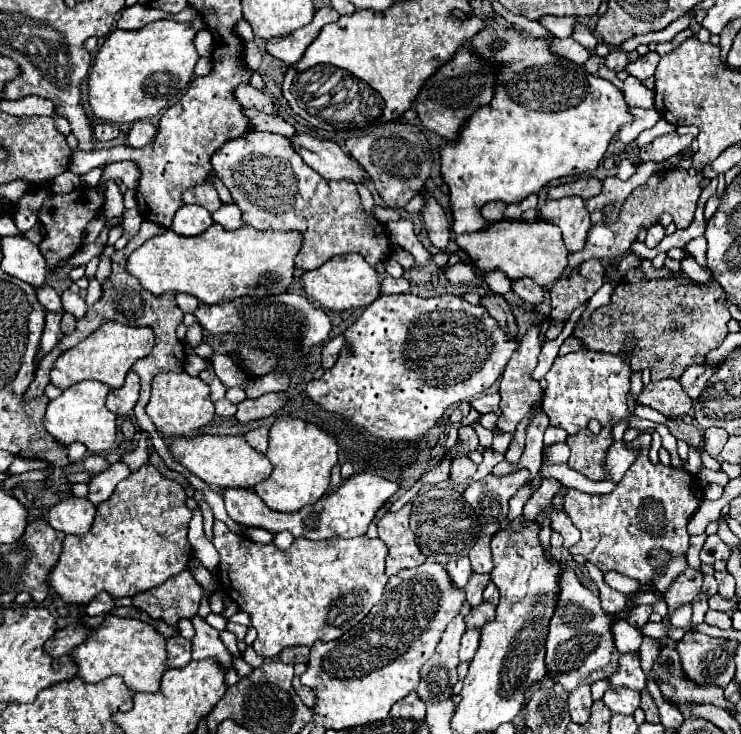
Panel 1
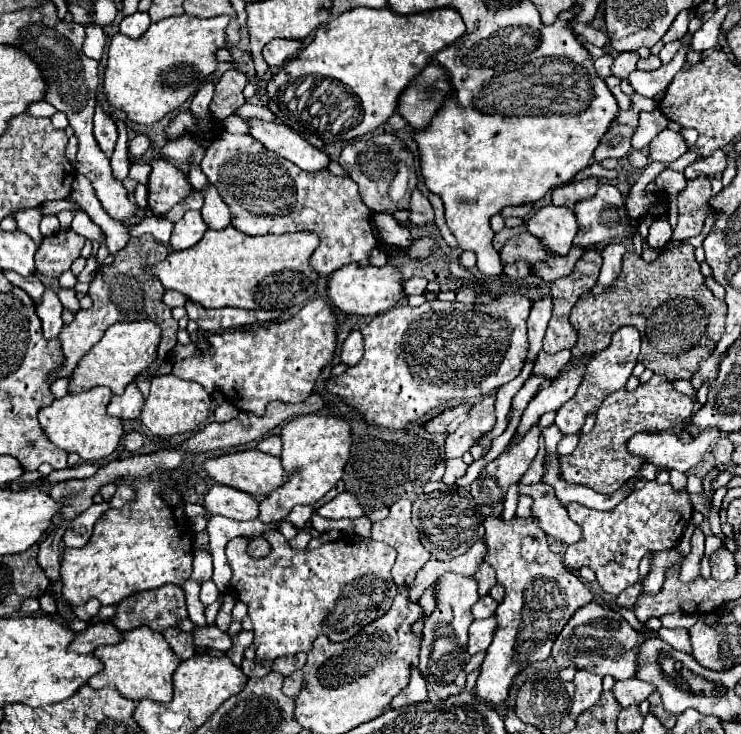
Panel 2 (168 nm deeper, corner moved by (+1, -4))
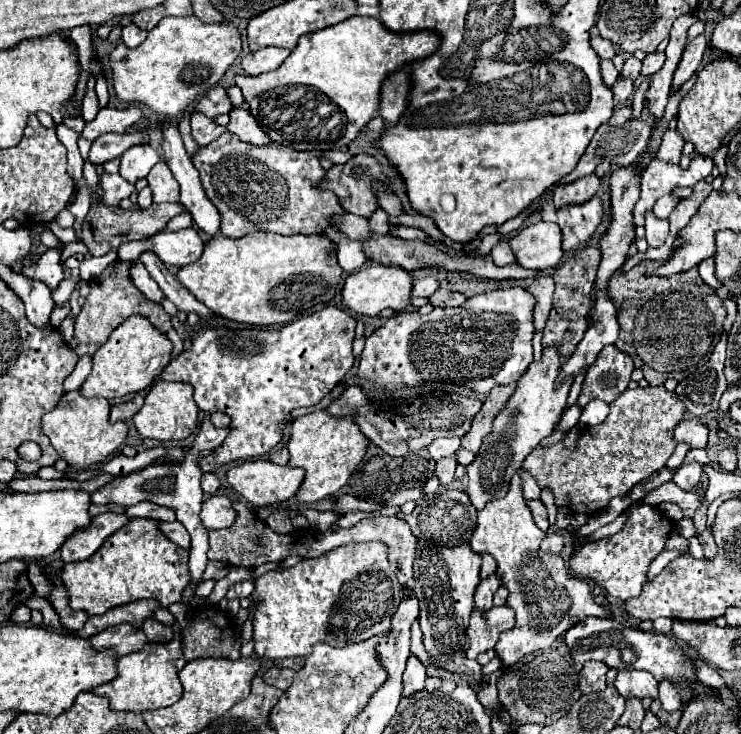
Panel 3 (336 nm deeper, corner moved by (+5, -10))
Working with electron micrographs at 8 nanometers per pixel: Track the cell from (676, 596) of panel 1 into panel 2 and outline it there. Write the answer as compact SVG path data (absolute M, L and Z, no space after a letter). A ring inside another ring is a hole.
M700 527L694 531L692 535L692 549L690 553L684 557L682 565L680 565L680 581L682 583L692 583L700 577L700 561L704 557L704 535L700 531Z

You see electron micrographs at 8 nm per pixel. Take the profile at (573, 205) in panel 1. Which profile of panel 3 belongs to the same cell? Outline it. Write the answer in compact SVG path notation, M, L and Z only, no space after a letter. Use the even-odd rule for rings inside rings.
M544 221L520 229L510 239L516 263L524 269L556 267L562 257L560 245L562 245L560 227L556 223L544 223Z

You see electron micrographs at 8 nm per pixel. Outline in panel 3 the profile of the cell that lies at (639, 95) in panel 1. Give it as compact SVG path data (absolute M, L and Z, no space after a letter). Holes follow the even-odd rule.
M620 77L620 79L612 85L612 91L614 91L616 103L618 103L618 105L624 105L624 103L632 97L632 93L634 93L634 81Z

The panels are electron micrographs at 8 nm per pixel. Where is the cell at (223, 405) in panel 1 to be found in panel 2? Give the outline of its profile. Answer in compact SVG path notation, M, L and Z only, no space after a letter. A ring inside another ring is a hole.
M224 401L222 405L216 407L214 415L216 415L216 421L232 421L234 417L238 417L238 409L230 401Z

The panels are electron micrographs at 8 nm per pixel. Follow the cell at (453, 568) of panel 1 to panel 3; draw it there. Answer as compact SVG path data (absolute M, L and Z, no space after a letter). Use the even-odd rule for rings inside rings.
M412 655L408 659L406 671L404 671L404 695L412 695L418 689L424 689L424 679L426 679L426 669L424 665Z

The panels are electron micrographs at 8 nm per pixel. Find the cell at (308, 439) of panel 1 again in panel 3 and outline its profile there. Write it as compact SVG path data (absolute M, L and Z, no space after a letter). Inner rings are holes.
M312 411L296 417L292 421L292 437L288 441L290 465L306 469L306 477L296 493L296 499L300 503L314 503L342 489L352 471L364 459L368 443L370 439L362 435L358 423L354 423L350 417L336 417L328 411Z

